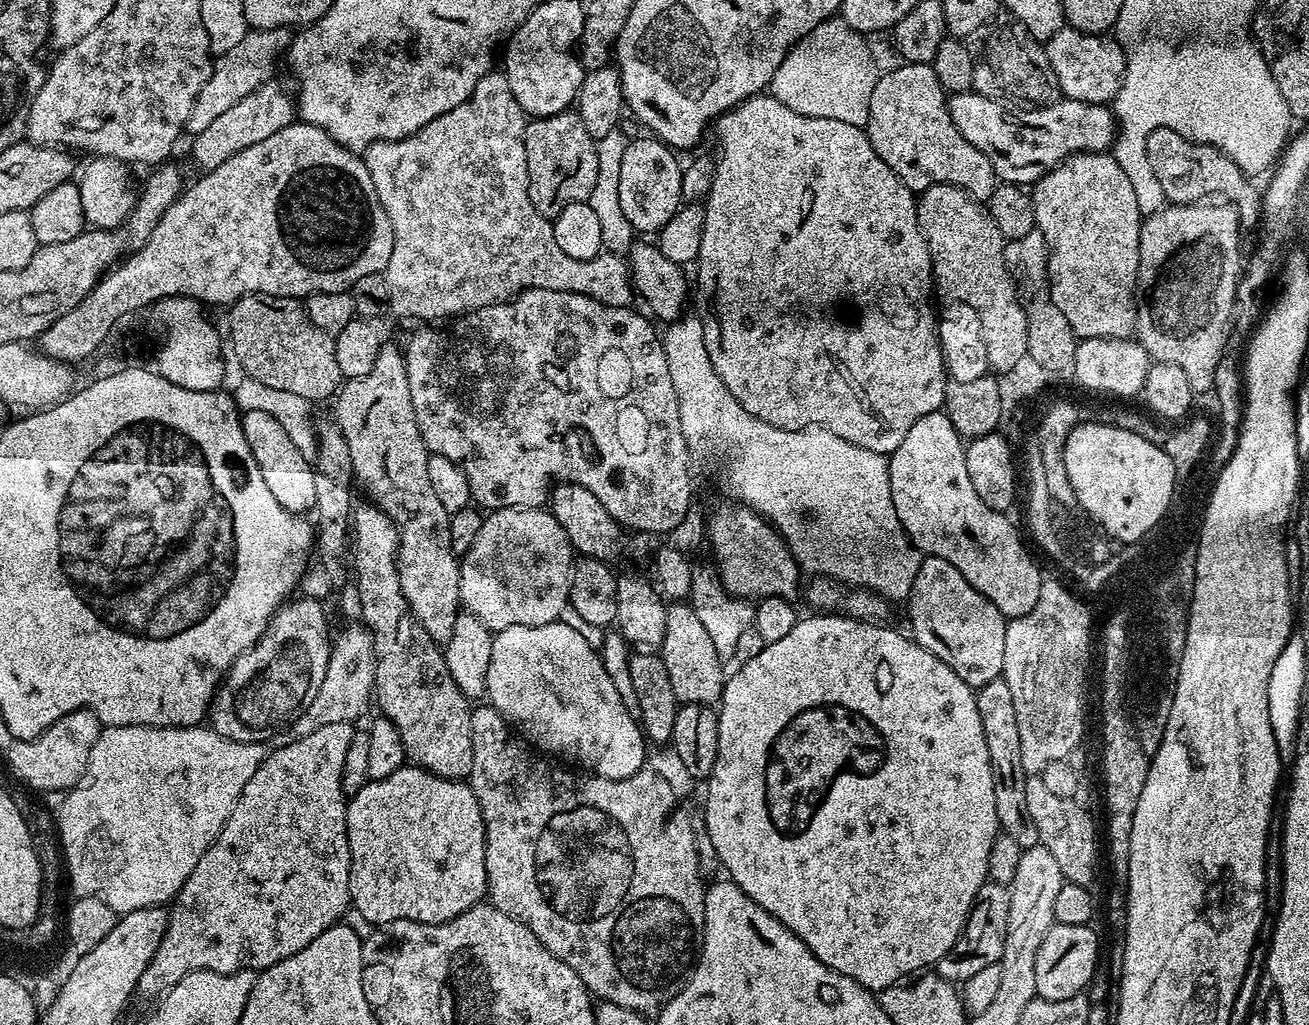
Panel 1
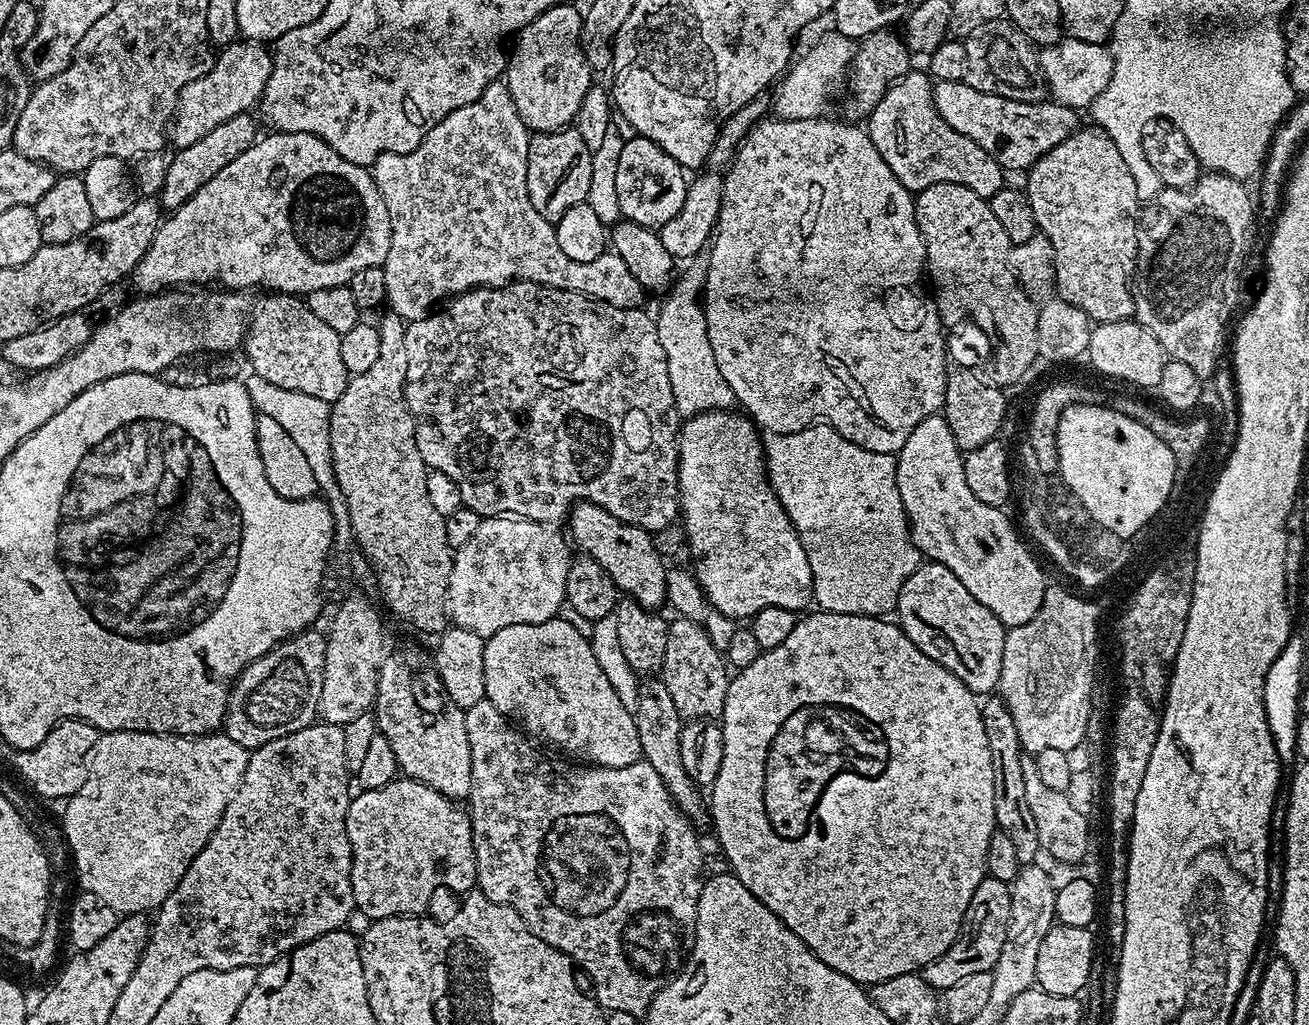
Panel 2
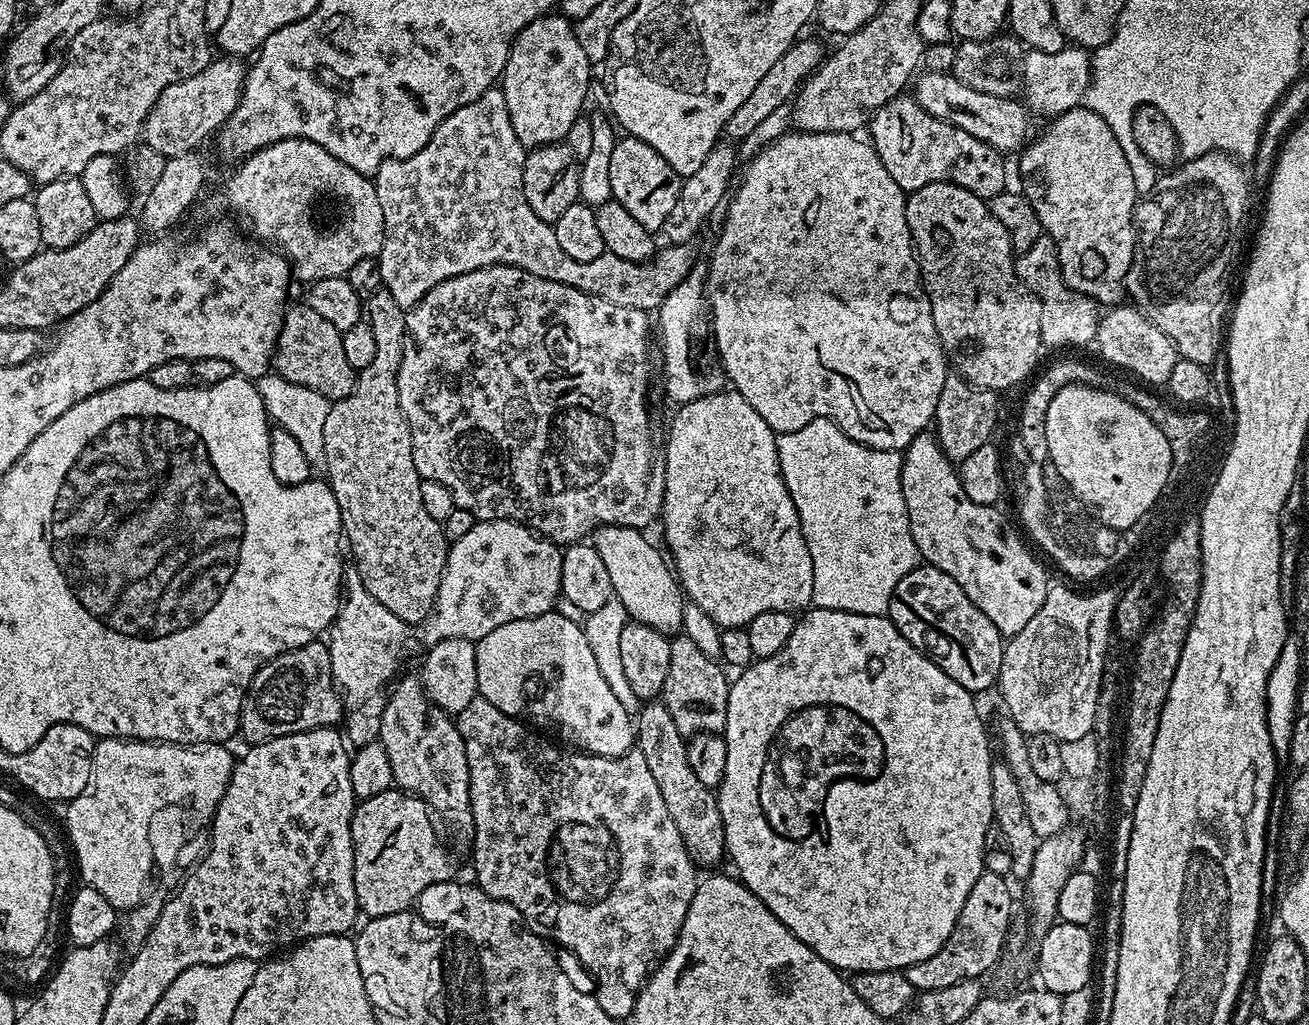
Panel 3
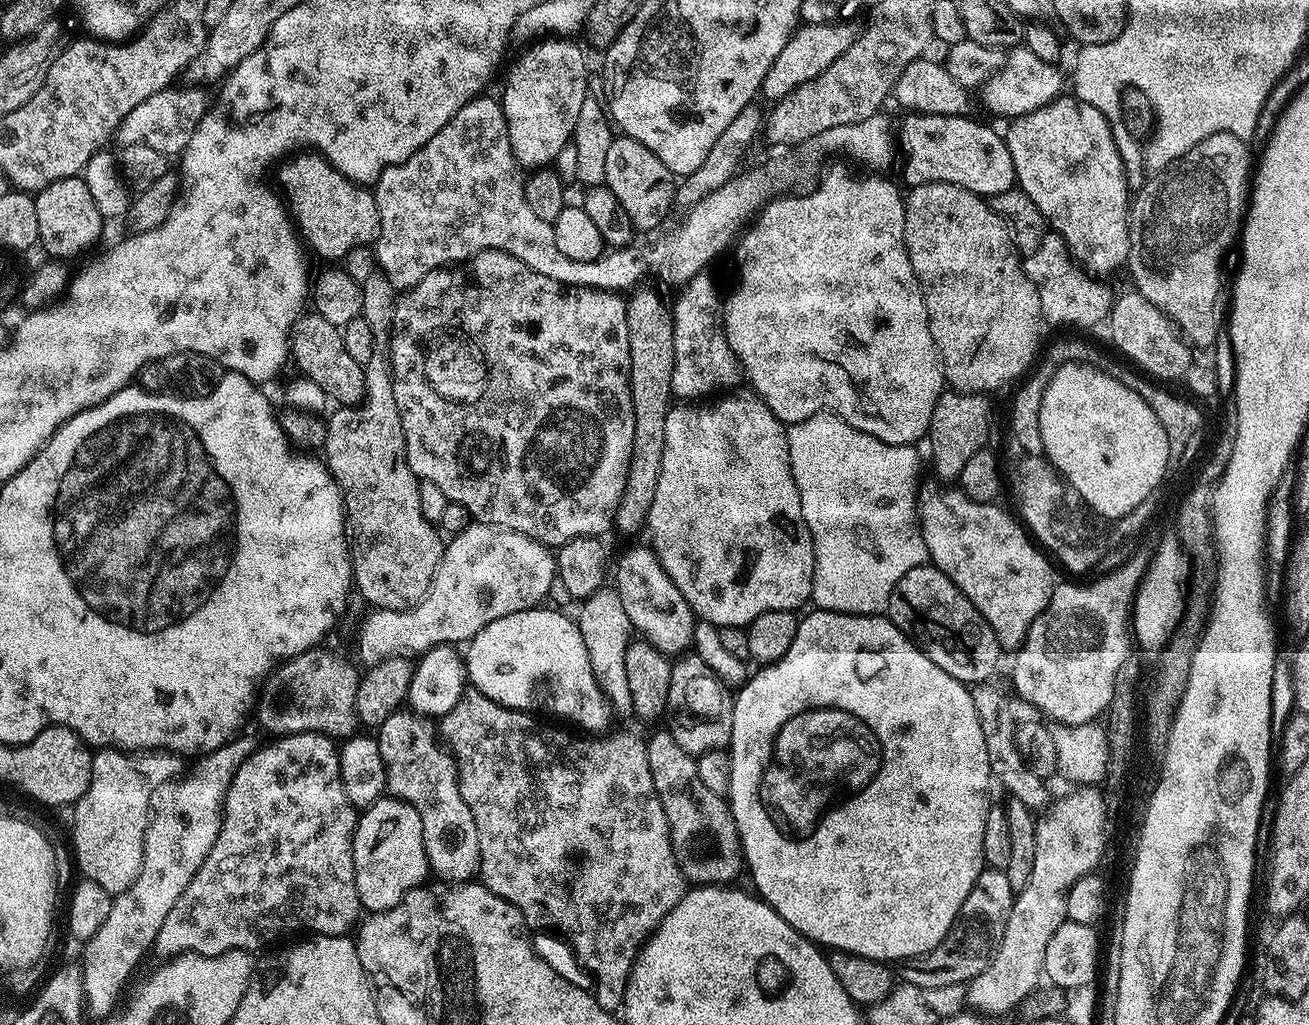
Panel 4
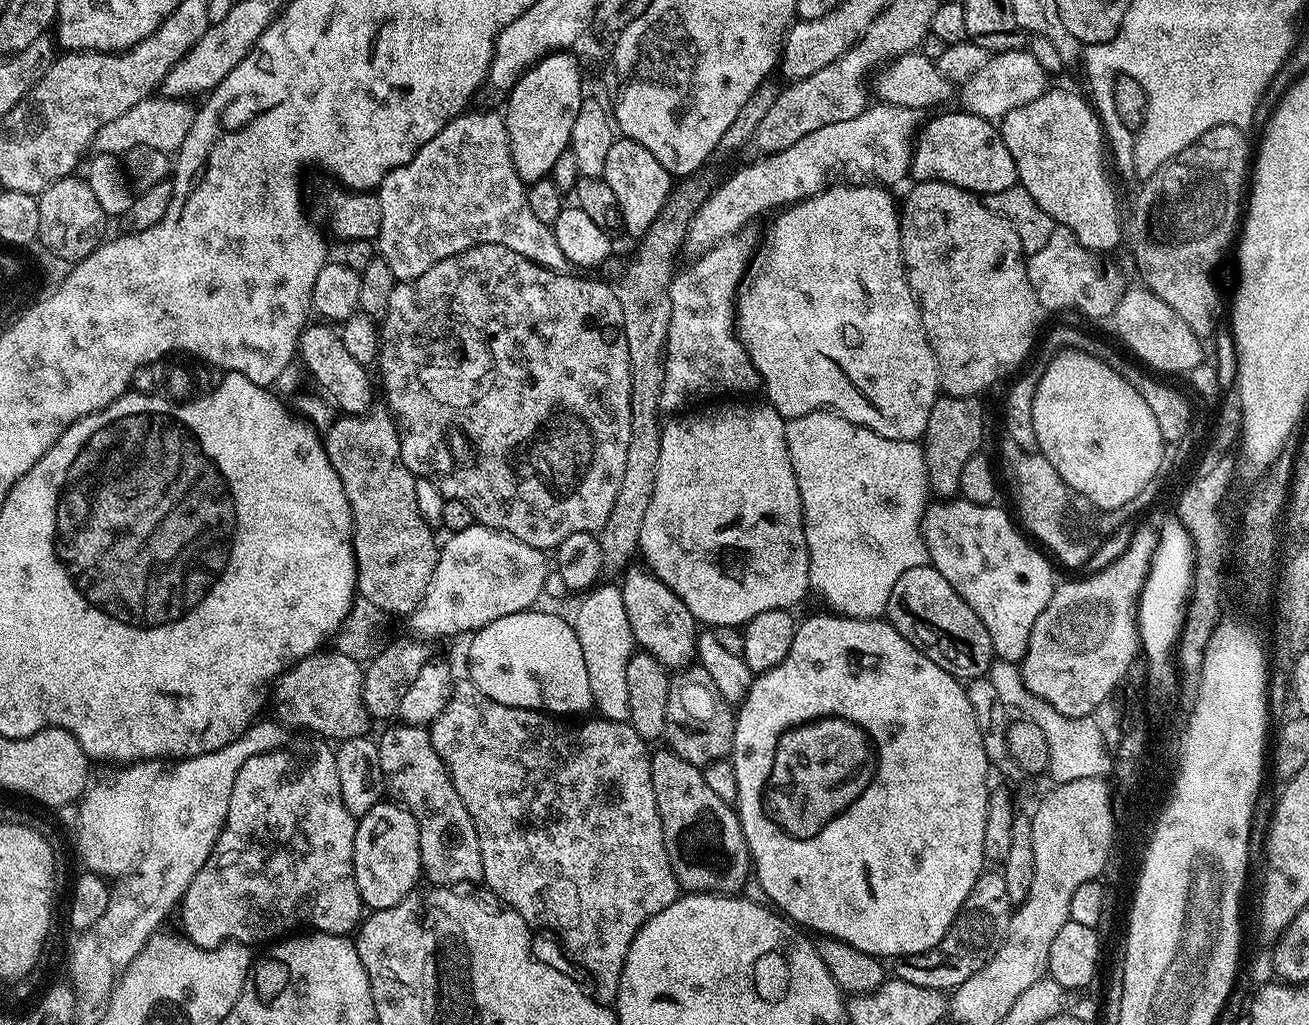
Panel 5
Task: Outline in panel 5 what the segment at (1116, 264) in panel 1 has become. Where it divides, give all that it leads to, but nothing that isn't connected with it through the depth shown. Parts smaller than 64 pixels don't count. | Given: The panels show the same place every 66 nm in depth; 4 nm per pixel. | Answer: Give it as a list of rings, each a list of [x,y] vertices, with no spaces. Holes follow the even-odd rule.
[[[1044,92],[1034,102],[1010,110],[999,121],[1000,136],[1006,142],[1006,150],[1014,158],[1016,179],[1019,187],[1025,188],[1050,214],[1062,228],[1069,228],[1082,247],[1093,254],[1112,252],[1120,244],[1120,200],[1116,197],[1116,188],[1104,169],[1104,128],[1100,125],[1101,117],[1095,107],[1083,95],[1076,92]]]

